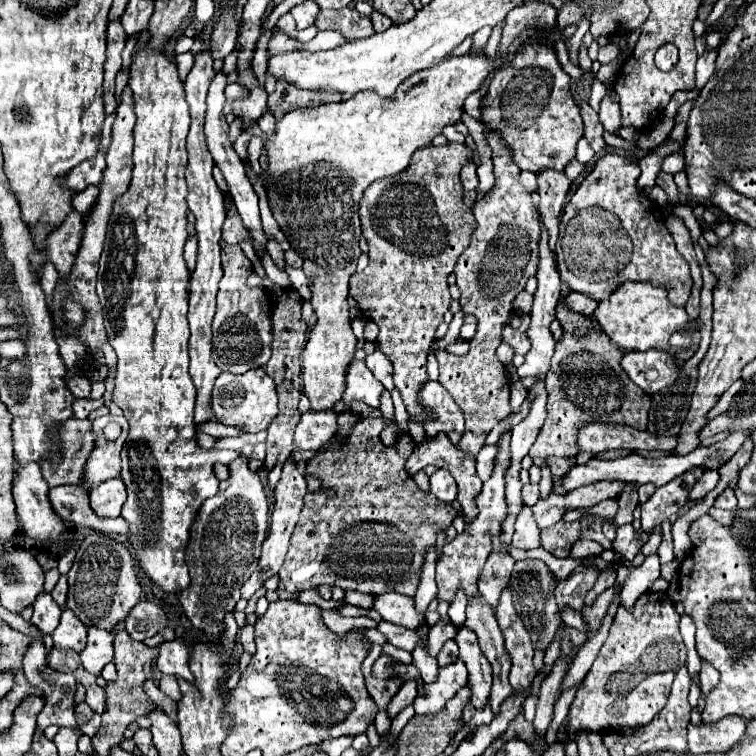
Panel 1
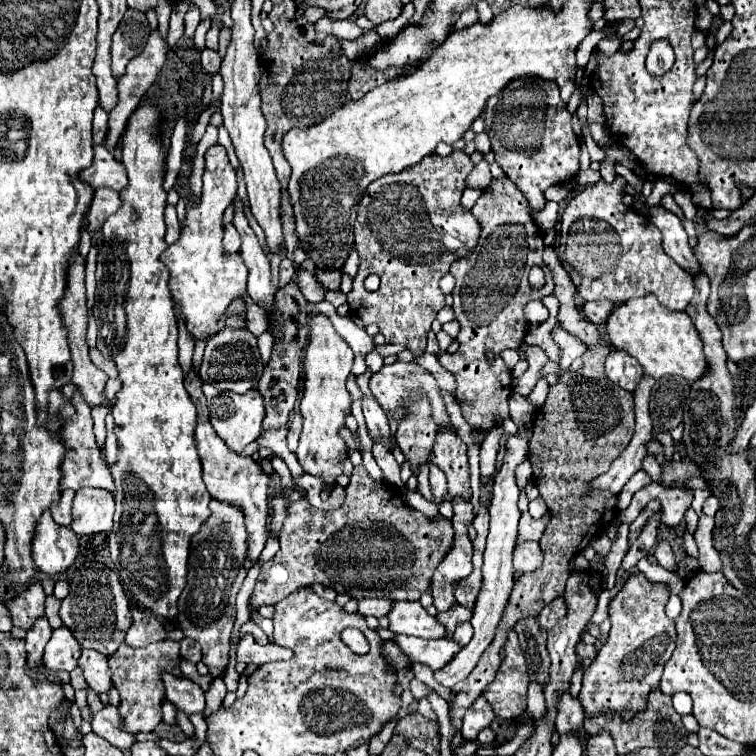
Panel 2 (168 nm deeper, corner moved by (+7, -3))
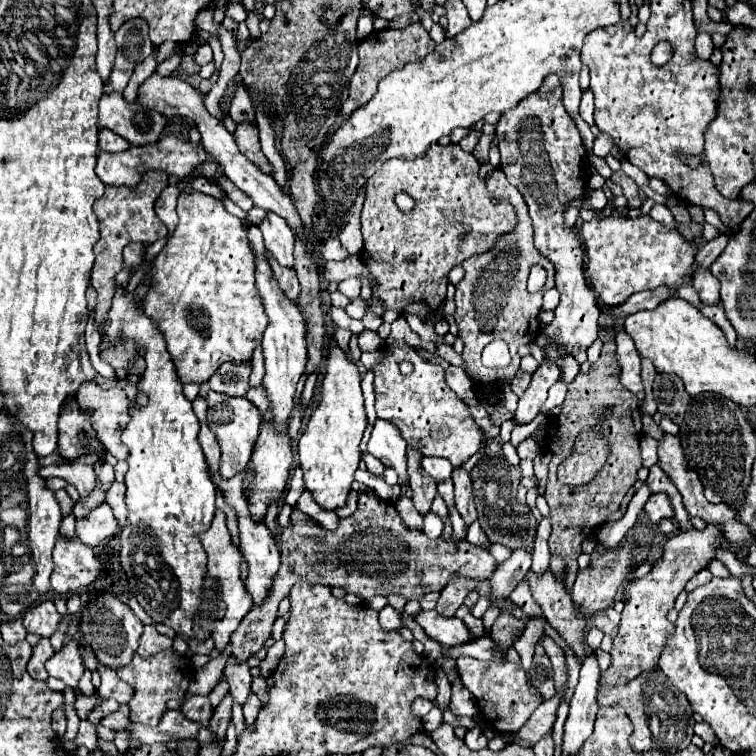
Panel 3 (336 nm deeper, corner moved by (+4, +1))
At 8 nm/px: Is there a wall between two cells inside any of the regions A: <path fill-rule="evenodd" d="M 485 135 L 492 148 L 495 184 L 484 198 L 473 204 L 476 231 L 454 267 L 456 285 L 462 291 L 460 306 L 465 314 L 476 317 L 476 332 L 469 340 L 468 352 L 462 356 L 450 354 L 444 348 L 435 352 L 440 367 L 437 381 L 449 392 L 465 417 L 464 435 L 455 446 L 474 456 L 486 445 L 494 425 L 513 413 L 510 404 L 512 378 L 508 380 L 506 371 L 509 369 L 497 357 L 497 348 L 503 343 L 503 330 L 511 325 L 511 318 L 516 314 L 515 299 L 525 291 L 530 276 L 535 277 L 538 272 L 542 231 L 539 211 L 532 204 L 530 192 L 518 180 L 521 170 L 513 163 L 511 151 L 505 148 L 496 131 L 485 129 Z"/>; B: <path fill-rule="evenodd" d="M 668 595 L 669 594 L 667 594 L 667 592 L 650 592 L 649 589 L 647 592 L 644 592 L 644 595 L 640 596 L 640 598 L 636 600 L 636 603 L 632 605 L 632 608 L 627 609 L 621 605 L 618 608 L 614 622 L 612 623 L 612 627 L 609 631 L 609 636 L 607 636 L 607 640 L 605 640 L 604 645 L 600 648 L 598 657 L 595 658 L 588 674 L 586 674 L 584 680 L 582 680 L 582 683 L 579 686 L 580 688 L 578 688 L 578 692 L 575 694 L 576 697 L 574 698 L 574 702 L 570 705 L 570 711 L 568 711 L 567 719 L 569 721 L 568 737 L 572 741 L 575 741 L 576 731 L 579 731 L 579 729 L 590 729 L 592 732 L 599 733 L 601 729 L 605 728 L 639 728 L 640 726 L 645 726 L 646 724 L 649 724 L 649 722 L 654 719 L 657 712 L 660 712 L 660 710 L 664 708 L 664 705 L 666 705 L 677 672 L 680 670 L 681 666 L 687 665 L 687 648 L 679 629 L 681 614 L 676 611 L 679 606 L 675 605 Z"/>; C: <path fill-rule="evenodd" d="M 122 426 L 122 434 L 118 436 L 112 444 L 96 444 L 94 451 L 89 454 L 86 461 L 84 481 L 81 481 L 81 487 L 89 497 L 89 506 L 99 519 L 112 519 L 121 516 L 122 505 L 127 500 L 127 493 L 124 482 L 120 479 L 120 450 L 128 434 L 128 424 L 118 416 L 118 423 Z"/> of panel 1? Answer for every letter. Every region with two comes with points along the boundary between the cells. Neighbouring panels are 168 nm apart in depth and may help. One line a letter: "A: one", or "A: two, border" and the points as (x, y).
A: one
B: one
C: two, border (119, 477), (111, 477), (97, 483), (86, 492)

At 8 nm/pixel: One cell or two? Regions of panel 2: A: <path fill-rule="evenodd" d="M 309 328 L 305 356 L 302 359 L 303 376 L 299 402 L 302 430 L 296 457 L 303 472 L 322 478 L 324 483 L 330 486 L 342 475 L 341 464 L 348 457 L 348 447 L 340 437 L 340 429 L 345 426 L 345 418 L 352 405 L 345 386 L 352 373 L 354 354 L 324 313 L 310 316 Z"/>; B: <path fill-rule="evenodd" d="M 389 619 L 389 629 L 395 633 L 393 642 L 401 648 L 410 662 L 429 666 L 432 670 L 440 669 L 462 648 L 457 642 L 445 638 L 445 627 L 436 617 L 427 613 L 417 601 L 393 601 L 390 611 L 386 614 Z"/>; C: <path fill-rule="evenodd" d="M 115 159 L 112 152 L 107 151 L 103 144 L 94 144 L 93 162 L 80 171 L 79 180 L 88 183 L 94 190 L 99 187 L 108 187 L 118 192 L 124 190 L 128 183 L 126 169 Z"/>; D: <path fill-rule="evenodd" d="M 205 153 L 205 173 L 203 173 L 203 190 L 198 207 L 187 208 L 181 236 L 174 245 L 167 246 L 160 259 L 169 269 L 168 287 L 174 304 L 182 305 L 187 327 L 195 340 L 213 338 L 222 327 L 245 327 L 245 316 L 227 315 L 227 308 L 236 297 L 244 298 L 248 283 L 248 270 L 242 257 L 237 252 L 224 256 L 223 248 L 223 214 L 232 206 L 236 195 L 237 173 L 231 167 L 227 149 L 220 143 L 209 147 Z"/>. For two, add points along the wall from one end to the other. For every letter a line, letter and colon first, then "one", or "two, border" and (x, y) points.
A: one
B: two, border (396, 634), (401, 633), (423, 638), (444, 637)
C: one
D: one

